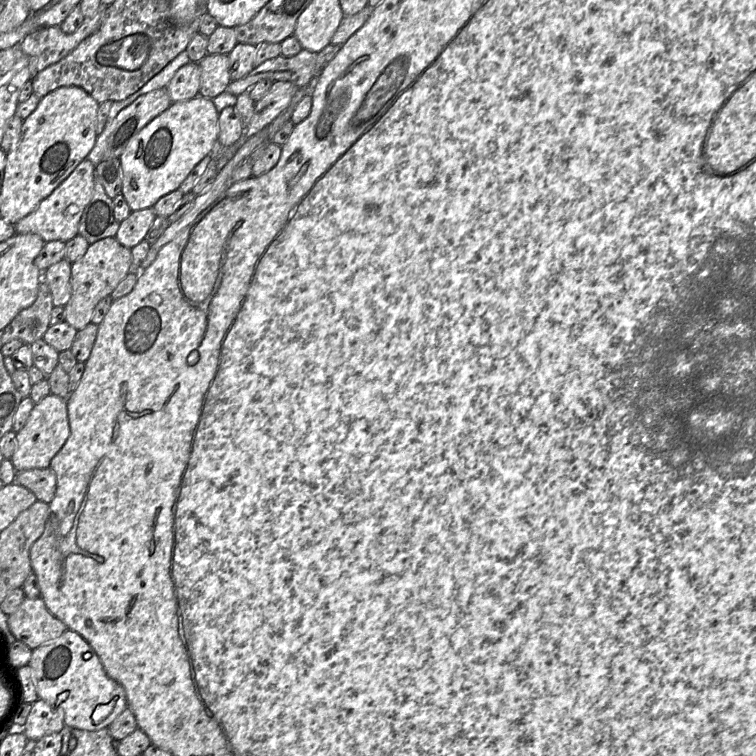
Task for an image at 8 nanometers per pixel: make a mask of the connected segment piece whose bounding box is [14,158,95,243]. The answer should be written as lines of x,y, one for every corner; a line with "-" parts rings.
86,158
33,212
14,225
16,233
36,234
45,242
71,240
78,235
80,219
91,200
94,185
95,165

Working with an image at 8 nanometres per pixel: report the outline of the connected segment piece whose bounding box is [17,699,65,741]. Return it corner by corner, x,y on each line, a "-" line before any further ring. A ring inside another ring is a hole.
44,700
33,703
30,714
21,729
29,741
38,741
45,735
59,733
64,727
63,715

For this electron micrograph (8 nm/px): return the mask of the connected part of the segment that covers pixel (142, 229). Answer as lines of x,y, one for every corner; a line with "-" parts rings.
153,207
132,211
126,219
120,222
119,229
115,235
116,240
126,248
135,247
145,240
145,236
155,217

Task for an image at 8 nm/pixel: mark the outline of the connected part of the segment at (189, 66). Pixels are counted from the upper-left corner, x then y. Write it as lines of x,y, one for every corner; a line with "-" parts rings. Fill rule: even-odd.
190,60
175,73
166,87
173,102
190,100
199,95
201,68
198,62

